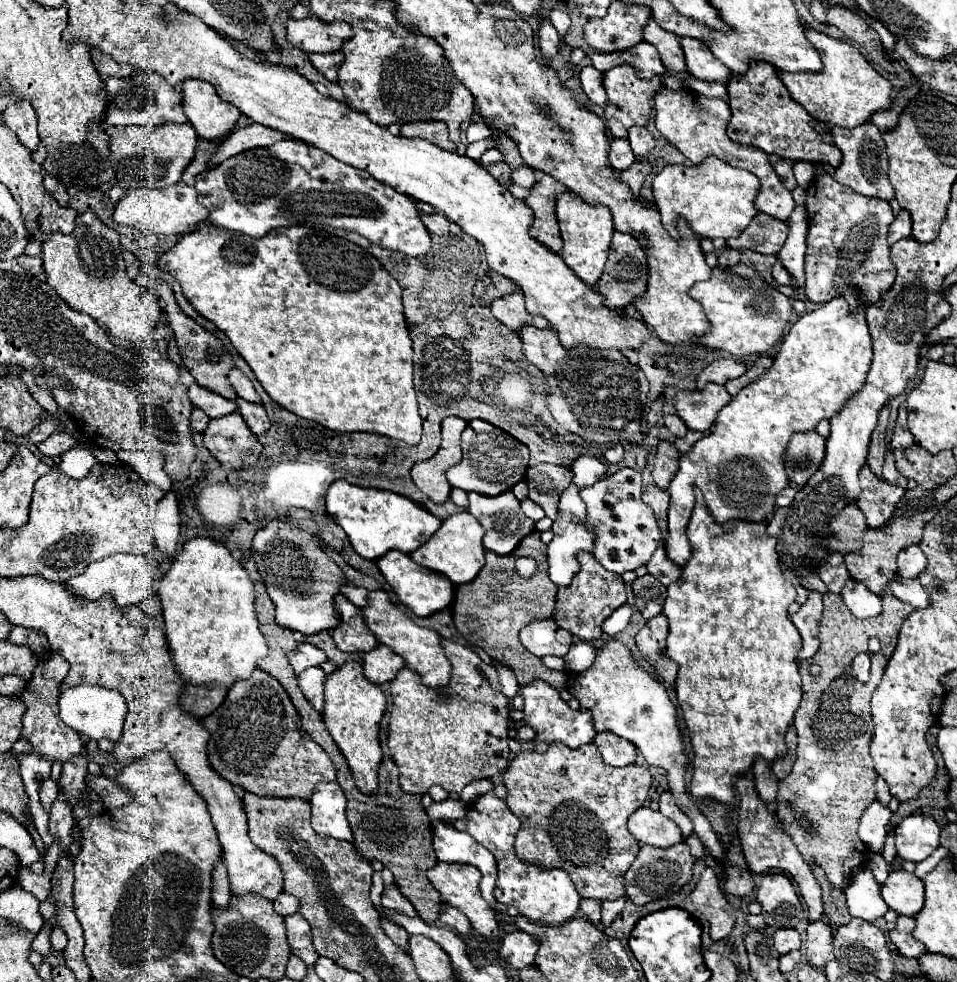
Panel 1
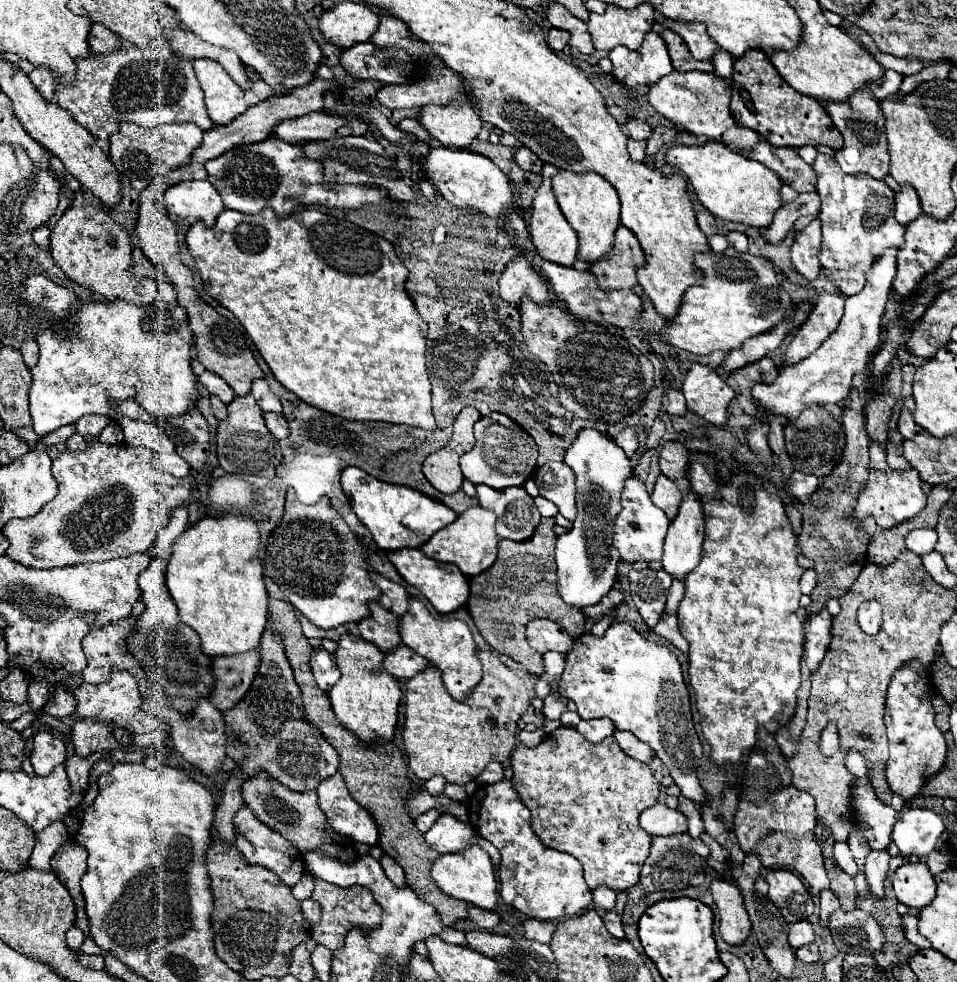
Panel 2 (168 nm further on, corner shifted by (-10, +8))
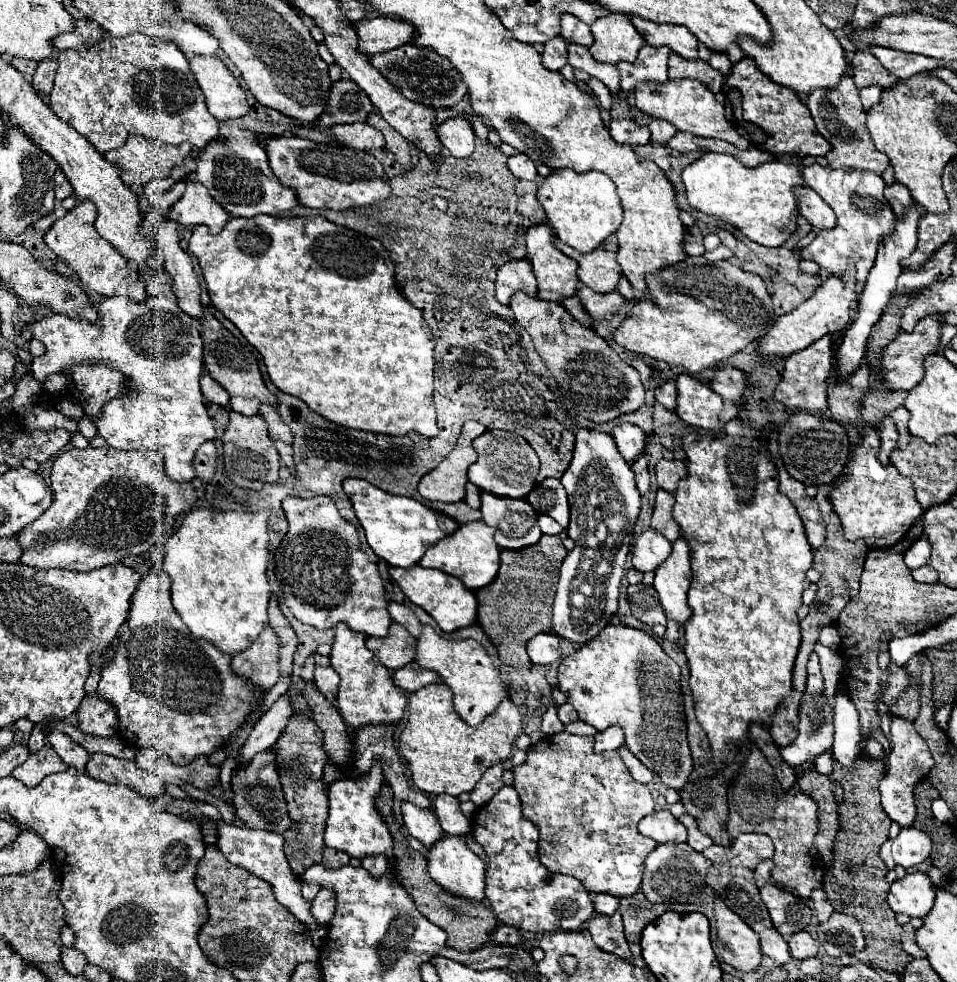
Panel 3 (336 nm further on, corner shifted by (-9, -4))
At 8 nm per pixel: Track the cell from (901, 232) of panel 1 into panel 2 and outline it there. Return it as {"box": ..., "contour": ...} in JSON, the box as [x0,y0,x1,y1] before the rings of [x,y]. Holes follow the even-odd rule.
{"box":[895,185,923,225],"contour":[[[901,185],[901,189],[895,193],[895,219],[901,225],[907,225],[921,213],[923,211],[915,189],[911,185]]]}

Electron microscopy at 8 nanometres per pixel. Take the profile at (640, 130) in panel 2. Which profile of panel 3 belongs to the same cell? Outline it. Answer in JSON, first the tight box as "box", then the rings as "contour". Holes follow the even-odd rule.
{"box":[610,119,650,147],"contour":[[[612,119],[610,135],[616,143],[632,145],[632,147],[646,145],[650,141],[648,127],[640,127],[634,121],[628,121],[628,119]]]}

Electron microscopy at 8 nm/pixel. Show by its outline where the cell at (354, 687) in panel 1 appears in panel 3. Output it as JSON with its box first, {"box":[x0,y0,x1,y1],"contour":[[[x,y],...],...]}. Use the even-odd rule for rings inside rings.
{"box":[330,623,406,729],"contour":[[[344,623],[334,629],[336,639],[330,653],[330,663],[334,671],[340,675],[340,687],[336,695],[336,707],[344,719],[344,723],[352,729],[360,729],[366,725],[398,725],[404,707],[406,697],[404,693],[394,685],[390,669],[386,669],[374,653],[368,651],[364,645],[364,635],[350,631]]]}

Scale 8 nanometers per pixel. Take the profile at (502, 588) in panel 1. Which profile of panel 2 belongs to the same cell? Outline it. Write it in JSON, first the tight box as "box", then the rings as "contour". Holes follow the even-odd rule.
{"box":[467,519,585,673],"contour":[[[541,519],[535,533],[521,543],[499,541],[497,561],[483,573],[469,579],[471,597],[467,609],[485,637],[485,641],[497,651],[505,653],[517,663],[521,663],[529,673],[543,673],[543,655],[535,653],[525,641],[525,625],[533,619],[551,619],[557,621],[574,639],[583,634],[585,617],[579,609],[567,605],[555,589],[555,541],[553,533],[555,519]]]}

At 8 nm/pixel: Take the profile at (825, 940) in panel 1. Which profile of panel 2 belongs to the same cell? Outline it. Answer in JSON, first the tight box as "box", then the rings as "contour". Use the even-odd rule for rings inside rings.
{"box":[819,889,839,927],"contour":[[[823,889],[819,893],[819,907],[821,907],[821,925],[827,927],[827,921],[829,921],[829,915],[839,909],[839,899],[837,895],[831,891],[831,889]]]}

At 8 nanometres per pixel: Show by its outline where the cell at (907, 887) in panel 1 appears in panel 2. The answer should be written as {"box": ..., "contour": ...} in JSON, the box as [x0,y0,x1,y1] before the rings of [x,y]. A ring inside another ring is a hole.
{"box":[893,863,935,909],"contour":[[[905,863],[893,877],[893,891],[899,903],[921,909],[935,897],[935,879],[925,863]]]}

